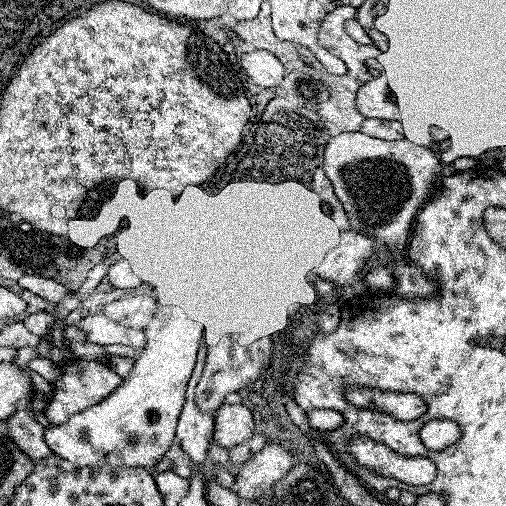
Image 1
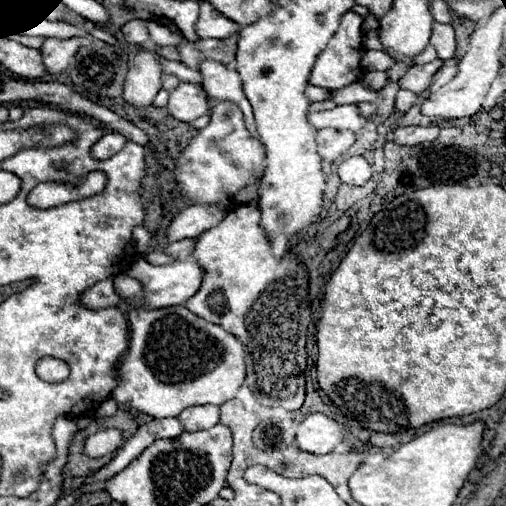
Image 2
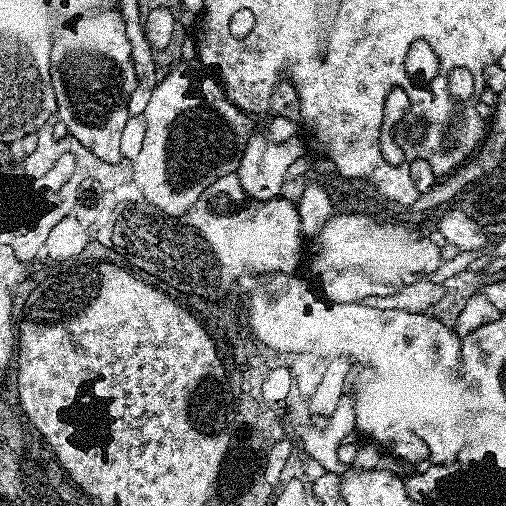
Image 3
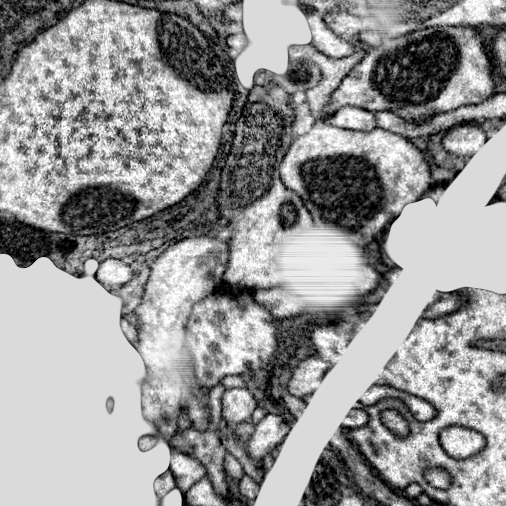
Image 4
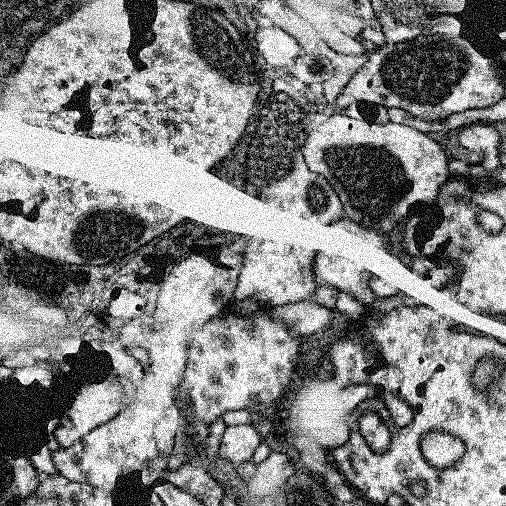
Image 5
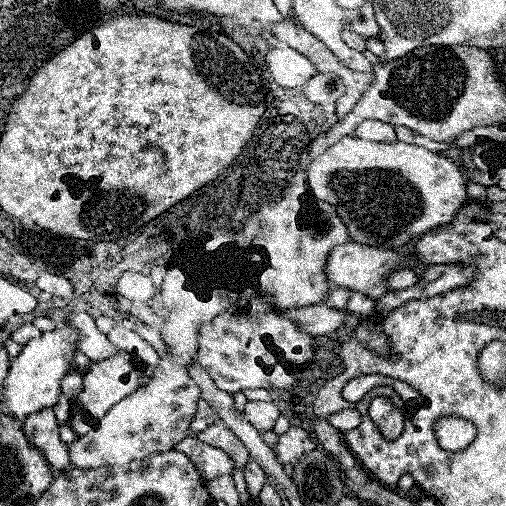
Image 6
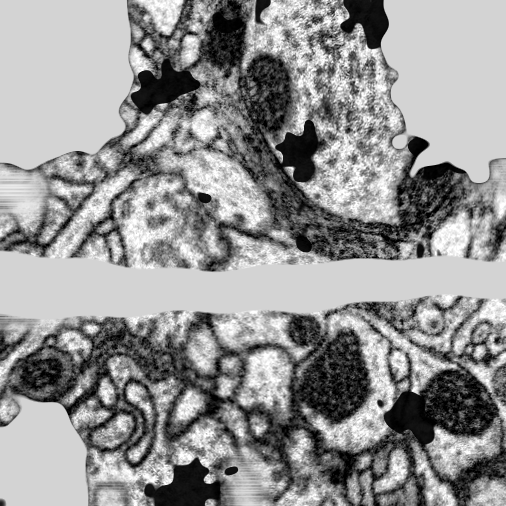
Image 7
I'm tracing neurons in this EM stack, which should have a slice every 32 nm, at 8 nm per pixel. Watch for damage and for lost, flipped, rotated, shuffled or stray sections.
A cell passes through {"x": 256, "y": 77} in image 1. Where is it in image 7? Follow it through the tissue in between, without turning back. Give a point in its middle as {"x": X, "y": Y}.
{"x": 449, "y": 243}

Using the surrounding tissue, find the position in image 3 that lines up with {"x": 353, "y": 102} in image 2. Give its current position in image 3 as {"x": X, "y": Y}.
{"x": 335, "y": 417}

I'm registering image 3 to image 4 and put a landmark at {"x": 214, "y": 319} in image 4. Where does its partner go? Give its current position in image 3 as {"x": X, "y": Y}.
{"x": 334, "y": 273}

